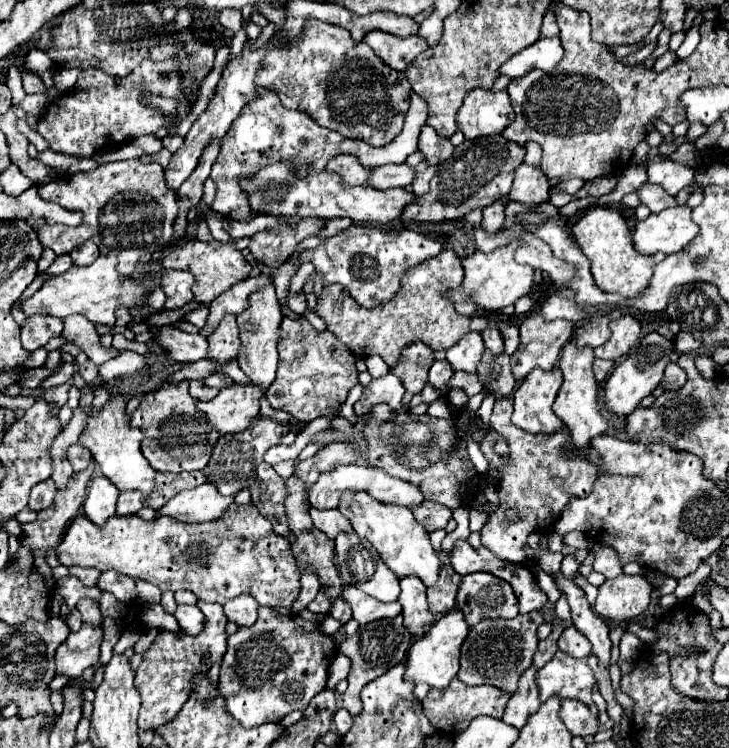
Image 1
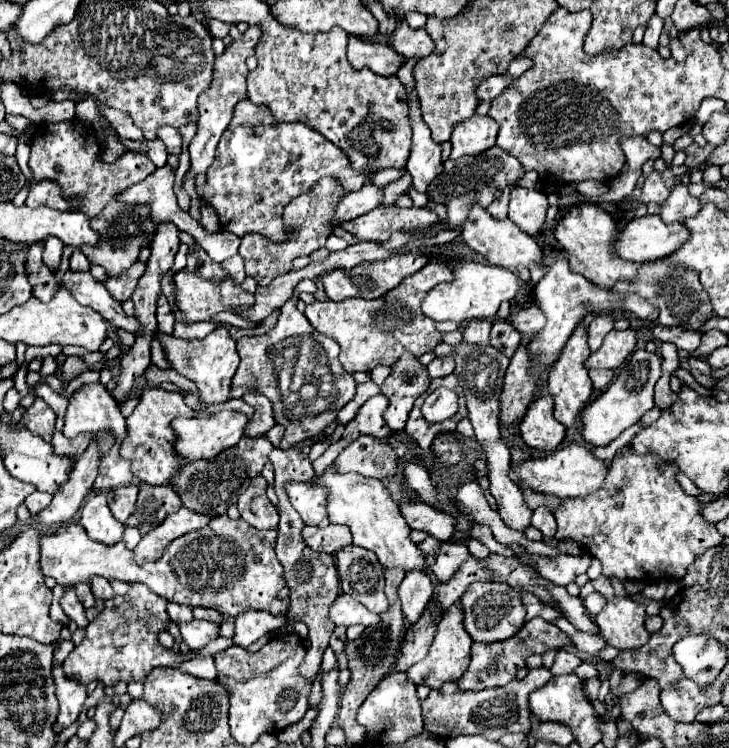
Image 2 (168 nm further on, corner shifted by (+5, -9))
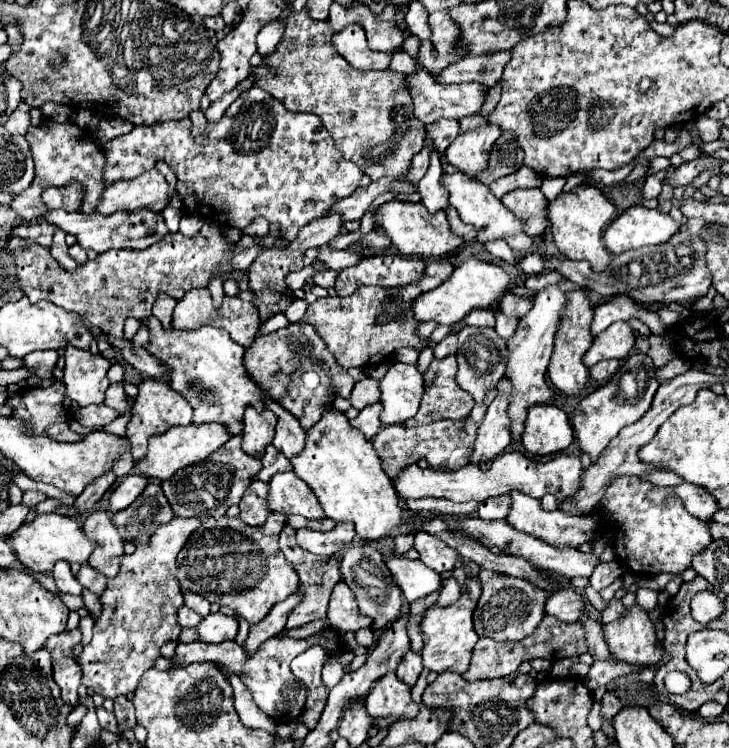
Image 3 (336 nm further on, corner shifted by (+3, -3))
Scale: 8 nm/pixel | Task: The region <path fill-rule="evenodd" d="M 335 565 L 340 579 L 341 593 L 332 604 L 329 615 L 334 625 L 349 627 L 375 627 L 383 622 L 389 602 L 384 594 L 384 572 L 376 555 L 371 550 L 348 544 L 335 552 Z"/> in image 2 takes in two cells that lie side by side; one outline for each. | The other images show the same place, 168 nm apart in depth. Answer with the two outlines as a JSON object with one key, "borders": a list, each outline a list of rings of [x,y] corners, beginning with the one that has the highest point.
{"borders":[[[[348,544],[335,552],[341,593],[349,594],[365,608],[384,616],[389,602],[384,594],[384,572],[371,550]]],[[[339,593],[329,611],[334,625],[349,627],[375,627],[383,622],[383,616],[368,610],[349,594]]]]}

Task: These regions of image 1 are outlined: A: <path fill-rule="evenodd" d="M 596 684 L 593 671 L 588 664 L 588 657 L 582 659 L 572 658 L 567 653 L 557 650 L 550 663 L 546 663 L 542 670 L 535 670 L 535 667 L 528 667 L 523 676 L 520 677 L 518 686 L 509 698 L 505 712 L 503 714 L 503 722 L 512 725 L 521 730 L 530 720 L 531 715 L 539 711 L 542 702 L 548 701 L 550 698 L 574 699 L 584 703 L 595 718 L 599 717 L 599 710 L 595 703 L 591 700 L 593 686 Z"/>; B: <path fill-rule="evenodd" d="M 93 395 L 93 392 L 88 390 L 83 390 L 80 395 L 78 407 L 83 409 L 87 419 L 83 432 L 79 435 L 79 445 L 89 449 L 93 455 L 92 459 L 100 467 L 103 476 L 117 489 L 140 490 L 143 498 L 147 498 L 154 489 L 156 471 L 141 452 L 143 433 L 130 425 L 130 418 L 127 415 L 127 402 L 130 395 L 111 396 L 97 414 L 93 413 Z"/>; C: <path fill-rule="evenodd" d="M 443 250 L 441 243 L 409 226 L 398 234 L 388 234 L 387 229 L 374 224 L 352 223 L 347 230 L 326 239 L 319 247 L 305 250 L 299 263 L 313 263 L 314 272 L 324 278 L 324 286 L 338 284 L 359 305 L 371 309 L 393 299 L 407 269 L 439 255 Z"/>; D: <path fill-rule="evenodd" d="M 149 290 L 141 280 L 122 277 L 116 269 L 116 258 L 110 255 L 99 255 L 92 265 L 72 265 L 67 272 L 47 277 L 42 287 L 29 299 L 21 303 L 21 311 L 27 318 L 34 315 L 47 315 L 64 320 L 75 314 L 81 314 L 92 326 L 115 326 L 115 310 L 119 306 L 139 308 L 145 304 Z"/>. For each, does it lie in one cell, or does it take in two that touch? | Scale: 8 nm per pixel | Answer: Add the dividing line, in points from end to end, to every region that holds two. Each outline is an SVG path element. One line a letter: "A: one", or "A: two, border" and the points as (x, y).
A: two, border (537, 670), (534, 680), (541, 702)
B: one
C: one
D: one

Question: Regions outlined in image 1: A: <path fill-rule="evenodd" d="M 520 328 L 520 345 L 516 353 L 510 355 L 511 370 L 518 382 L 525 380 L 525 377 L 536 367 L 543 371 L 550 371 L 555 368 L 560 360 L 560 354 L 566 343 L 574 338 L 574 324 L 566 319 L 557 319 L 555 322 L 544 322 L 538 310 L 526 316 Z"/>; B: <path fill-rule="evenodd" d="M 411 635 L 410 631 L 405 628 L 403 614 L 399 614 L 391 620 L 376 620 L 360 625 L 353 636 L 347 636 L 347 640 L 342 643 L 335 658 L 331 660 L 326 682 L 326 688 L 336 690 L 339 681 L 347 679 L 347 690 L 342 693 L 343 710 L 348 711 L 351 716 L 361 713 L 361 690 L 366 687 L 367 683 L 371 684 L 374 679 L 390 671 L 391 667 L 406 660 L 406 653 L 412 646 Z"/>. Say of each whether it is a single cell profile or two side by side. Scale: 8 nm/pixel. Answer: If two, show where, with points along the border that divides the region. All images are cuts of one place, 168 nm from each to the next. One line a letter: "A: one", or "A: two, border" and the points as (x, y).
A: one
B: two, border (337, 651), (344, 654), (350, 660), (346, 678)

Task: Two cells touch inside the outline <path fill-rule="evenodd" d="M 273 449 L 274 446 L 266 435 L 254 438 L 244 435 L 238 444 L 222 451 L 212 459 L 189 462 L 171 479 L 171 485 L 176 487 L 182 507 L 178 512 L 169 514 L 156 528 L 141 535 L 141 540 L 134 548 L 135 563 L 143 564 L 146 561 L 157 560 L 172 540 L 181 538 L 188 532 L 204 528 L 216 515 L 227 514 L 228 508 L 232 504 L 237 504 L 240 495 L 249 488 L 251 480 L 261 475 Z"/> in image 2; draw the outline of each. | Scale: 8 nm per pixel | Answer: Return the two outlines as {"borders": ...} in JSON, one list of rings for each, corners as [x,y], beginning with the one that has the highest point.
{"borders":[[[[244,435],[238,444],[222,451],[212,459],[189,462],[184,469],[173,476],[171,485],[176,487],[182,507],[212,517],[227,514],[228,508],[232,504],[237,504],[240,495],[249,488],[251,480],[261,475],[273,449],[274,446],[266,435],[254,438]]],[[[180,507],[178,512],[169,514],[156,528],[141,535],[141,540],[134,548],[135,563],[143,564],[146,561],[157,560],[172,540],[181,538],[188,532],[204,528],[207,523],[210,523],[211,518],[213,518],[211,515]]]]}

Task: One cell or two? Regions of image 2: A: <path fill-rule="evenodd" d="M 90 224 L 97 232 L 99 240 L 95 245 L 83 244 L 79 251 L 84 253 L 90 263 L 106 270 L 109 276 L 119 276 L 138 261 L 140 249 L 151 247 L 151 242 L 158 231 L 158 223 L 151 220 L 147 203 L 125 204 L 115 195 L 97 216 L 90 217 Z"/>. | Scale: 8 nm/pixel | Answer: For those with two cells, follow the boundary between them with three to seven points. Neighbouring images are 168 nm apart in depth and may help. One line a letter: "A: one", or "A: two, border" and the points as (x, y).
A: one

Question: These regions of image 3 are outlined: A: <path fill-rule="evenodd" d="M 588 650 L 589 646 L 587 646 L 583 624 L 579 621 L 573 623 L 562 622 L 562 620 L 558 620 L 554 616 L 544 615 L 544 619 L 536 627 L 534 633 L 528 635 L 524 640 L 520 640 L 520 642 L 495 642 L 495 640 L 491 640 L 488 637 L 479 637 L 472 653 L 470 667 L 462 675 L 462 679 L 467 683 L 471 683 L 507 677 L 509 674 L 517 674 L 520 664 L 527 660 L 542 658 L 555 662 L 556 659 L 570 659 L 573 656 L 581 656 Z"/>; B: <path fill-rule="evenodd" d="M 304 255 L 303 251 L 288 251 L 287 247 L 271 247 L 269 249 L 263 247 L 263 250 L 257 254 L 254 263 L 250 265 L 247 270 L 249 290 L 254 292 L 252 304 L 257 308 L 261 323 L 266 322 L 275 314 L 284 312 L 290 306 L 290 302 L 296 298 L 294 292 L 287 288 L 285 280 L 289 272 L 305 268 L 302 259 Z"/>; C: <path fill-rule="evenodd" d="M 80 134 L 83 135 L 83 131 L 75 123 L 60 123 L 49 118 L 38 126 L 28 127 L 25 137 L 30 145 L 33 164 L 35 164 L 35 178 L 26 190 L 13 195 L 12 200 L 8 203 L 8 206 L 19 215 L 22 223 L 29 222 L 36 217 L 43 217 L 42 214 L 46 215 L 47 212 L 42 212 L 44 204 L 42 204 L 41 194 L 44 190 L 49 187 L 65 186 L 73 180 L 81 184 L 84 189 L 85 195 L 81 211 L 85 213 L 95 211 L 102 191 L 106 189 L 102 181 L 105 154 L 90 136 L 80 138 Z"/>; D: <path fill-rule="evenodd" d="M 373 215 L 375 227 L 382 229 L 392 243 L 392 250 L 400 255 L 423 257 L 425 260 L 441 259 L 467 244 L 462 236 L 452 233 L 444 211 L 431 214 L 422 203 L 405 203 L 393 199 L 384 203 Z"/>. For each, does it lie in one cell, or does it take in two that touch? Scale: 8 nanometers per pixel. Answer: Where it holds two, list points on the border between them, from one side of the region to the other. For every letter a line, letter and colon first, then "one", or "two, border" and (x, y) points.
A: one
B: one
C: one
D: one

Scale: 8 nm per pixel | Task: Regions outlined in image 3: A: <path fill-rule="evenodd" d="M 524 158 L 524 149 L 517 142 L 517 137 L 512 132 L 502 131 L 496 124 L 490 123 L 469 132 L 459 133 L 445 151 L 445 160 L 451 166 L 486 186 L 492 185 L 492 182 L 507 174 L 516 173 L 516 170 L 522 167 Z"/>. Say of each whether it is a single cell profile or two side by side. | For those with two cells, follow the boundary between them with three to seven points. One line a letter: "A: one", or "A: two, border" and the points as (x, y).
A: two, border (503, 131), (492, 144), (487, 167), (474, 178)

